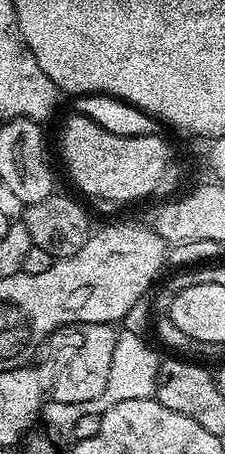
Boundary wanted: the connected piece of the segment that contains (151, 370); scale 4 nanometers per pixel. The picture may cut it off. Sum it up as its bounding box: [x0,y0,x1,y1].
[44,330,160,436]

